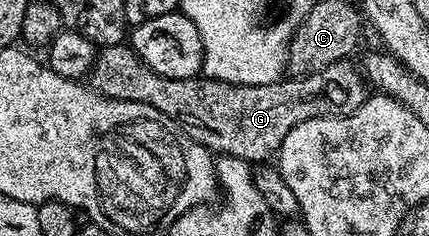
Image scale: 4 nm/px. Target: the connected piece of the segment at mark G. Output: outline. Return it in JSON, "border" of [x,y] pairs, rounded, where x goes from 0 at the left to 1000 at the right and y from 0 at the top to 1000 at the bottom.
{"border":[[[280,182],[228,212],[221,271],[212,280],[207,360],[245,411],[366,453],[366,470],[385,483],[452,597],[492,636],[494,653],[550,665],[578,691],[613,691],[625,678],[620,665],[636,661],[667,606],[669,576],[688,564],[692,521],[751,496],[802,496],[846,449],[860,407],[860,360],[839,280],[823,263],[818,250],[788,258],[758,284],[758,301],[739,301],[718,326],[653,335],[625,360],[545,360],[531,343],[501,343],[492,326],[394,335],[385,318],[366,318],[366,301],[336,267],[303,186]]]}

